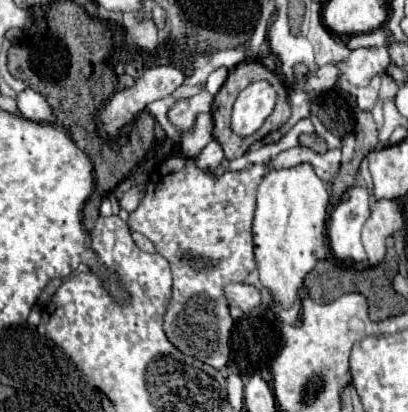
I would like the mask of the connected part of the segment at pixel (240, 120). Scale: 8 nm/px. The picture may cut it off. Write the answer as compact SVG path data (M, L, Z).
M253 82L249 84L235 100L231 128L239 136L251 136L267 116L273 112L275 106L275 90L269 82Z

